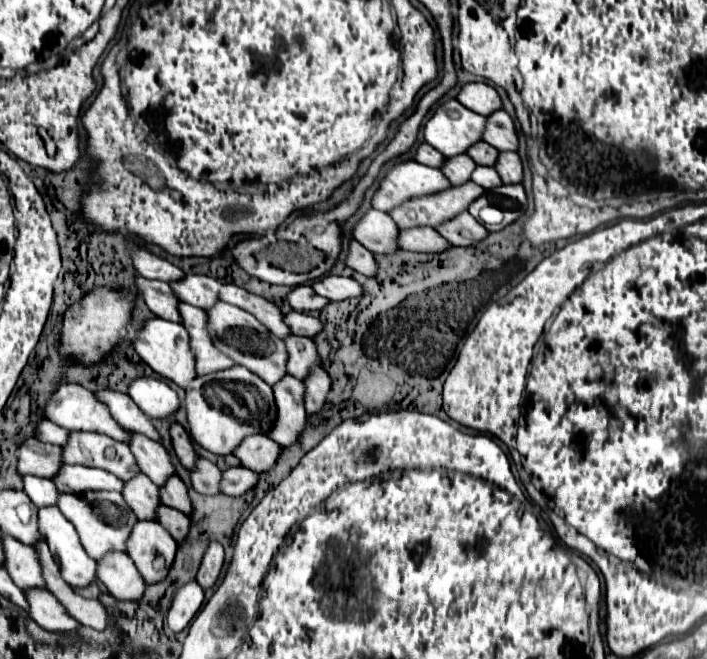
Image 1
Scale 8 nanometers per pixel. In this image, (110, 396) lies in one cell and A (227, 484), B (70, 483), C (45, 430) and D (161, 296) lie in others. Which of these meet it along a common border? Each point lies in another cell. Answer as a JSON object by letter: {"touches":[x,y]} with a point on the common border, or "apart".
{"A":"apart","B":"apart","C":"apart","D":"apart"}

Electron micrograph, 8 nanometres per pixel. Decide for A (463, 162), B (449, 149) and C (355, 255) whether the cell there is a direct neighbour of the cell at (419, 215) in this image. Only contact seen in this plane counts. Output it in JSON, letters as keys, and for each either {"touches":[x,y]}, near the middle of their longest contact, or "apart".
{"A":{"touches":[461,184]},"B":"apart","C":"apart"}

